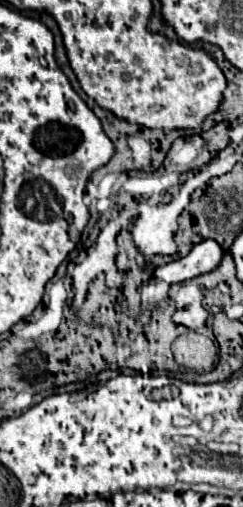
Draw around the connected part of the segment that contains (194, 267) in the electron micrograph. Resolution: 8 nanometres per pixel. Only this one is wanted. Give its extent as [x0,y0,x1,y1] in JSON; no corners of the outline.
[154,239,226,283]

